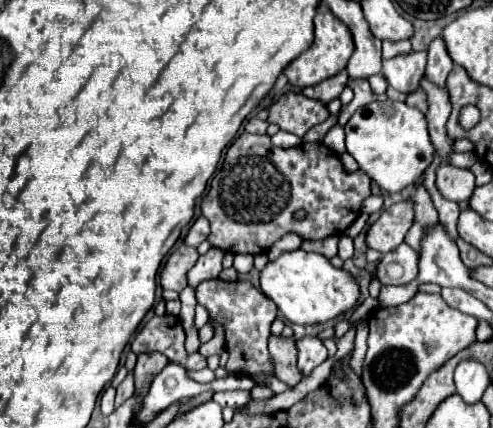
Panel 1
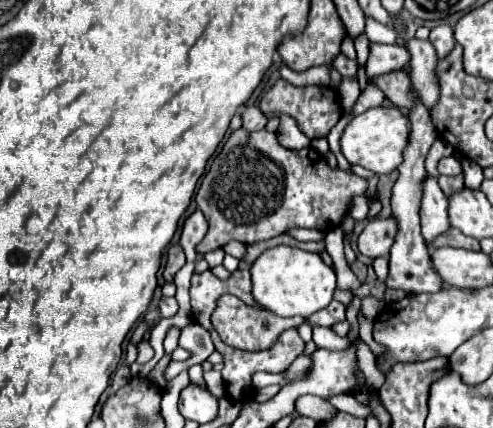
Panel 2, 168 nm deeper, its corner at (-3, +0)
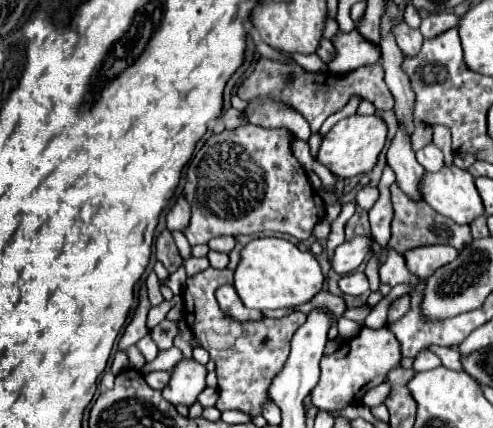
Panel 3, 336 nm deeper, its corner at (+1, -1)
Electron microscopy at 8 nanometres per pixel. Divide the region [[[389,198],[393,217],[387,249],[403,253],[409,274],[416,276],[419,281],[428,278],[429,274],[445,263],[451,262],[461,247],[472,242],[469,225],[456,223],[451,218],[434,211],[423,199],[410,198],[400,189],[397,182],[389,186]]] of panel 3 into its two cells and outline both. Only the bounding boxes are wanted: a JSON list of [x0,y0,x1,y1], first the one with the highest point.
[[387,182,472,253],[403,245,458,281]]

